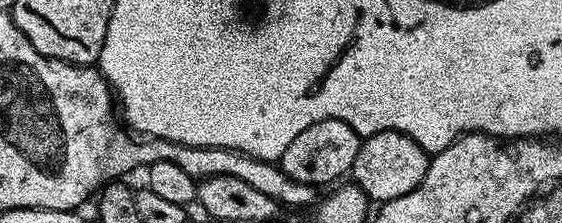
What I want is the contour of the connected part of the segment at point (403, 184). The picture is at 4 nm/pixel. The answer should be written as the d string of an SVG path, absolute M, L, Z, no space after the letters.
M383 131L362 140L359 155L355 155L351 181L368 195L370 202L384 203L407 195L407 191L415 191L423 183L423 175L427 175L430 160L430 154L415 139L399 131Z

